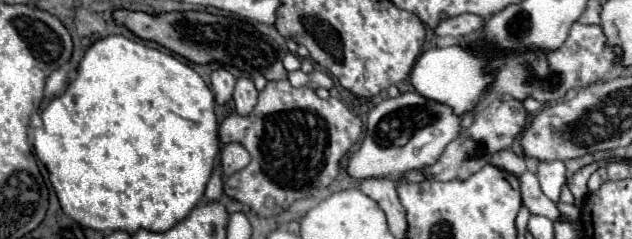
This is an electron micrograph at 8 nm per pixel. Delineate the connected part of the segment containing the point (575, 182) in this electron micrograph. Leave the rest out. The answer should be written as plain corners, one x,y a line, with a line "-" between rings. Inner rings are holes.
596,162
580,168
578,172
574,172
574,174
568,178
568,188
570,188
570,192
572,192
574,198
576,198
576,202
574,202
576,206
582,206
582,204
584,204
584,198
586,198
586,194
588,194
586,182
588,182
588,178
590,178
590,174
592,174
594,170
596,170

